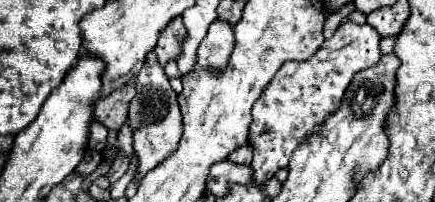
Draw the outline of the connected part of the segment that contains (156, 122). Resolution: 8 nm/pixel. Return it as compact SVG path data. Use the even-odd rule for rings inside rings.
M154 52L148 54L140 74L136 76L136 90L138 90L138 96L130 100L130 108L128 108L128 126L134 132L134 152L138 156L138 166L132 182L140 184L142 178L152 168L156 168L176 150L182 138L182 118L176 102L176 92L170 88L164 68L156 62Z

